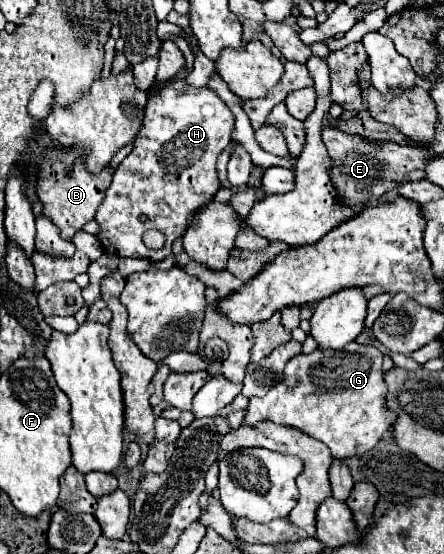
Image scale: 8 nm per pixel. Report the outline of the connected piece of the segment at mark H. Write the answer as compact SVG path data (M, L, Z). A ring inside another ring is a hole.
M187 64L181 66L175 78L157 82L157 92L149 96L147 116L143 120L143 134L139 134L139 142L135 142L131 154L115 170L113 182L107 188L107 196L97 210L95 220L101 226L97 238L103 244L107 254L139 256L139 258L151 258L151 260L167 258L171 254L173 240L185 234L187 224L193 218L195 210L211 202L215 192L219 190L217 158L231 142L231 130L233 130L235 116L215 90L207 86L201 86L201 88L189 86L185 72L187 72ZM139 214L147 214L149 220L141 222ZM151 228L161 230L165 234L165 246L161 250L149 250L143 242L143 234Z

